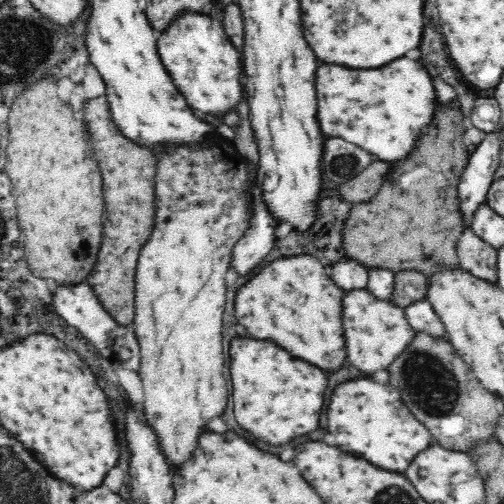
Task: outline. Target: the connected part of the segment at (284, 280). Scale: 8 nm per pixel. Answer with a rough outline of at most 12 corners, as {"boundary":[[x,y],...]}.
{"boundary":[[314,256],[236,296],[254,340],[324,372],[346,362],[342,290]]}

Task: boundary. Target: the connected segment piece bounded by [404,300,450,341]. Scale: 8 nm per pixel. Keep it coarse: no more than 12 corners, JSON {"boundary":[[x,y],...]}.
{"boundary":[[430,301],[404,307],[415,332],[449,340],[446,325]]}

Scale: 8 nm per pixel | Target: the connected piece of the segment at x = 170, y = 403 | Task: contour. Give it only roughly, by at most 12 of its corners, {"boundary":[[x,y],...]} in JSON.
{"boundary":[[216,133],[157,159],[135,318],[174,468],[228,404],[222,316],[250,226]]}

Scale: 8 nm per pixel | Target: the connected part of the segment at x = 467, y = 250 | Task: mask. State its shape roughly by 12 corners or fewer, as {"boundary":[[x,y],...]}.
{"boundary":[[471,228],[457,243],[459,269],[497,284],[497,252]]}

